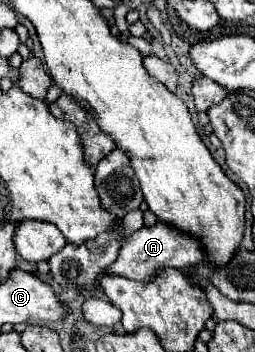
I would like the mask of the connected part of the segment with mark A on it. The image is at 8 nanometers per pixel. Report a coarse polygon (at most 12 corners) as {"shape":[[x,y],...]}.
{"shape":[[157,220],[133,232],[105,274],[151,280],[195,266],[203,242]]}

